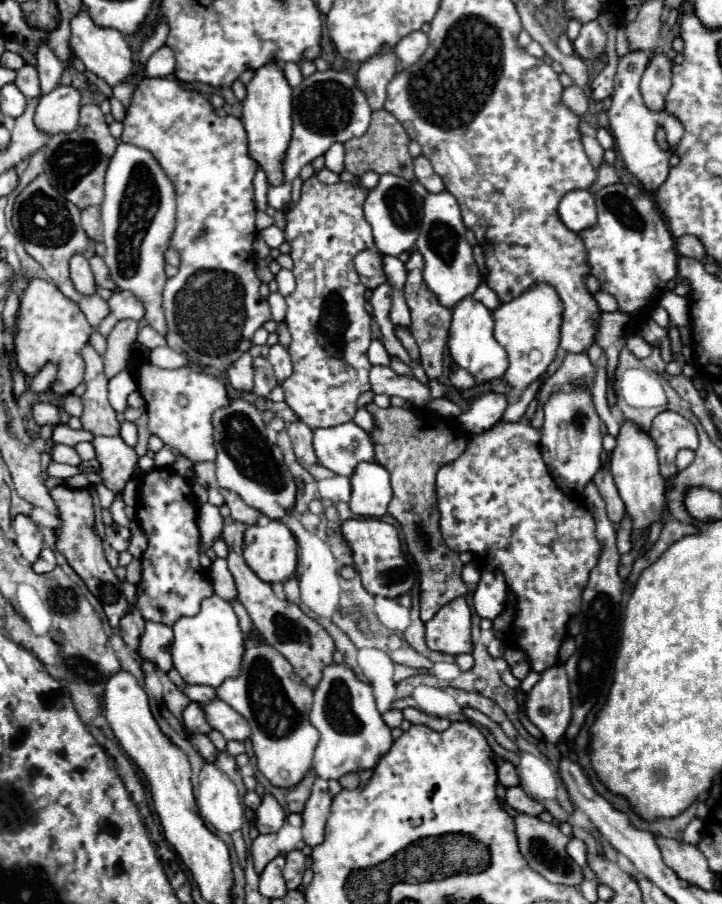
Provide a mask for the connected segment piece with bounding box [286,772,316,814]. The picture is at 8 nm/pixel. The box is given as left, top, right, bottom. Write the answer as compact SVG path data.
M308 772L308 776L306 776L296 788L288 790L286 800L288 800L288 810L290 810L290 812L302 814L302 810L304 810L304 806L306 806L306 800L310 798L314 780L316 780L316 774L314 774L314 772Z

